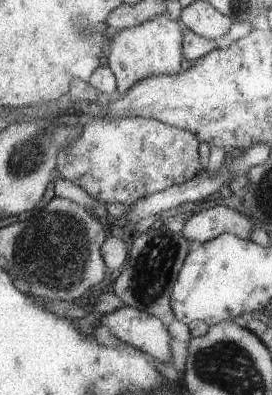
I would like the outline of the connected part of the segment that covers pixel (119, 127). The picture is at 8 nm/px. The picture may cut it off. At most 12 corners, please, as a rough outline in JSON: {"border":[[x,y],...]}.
{"border":[[92,118],[58,176],[105,203],[196,175],[198,139],[156,119]]}

